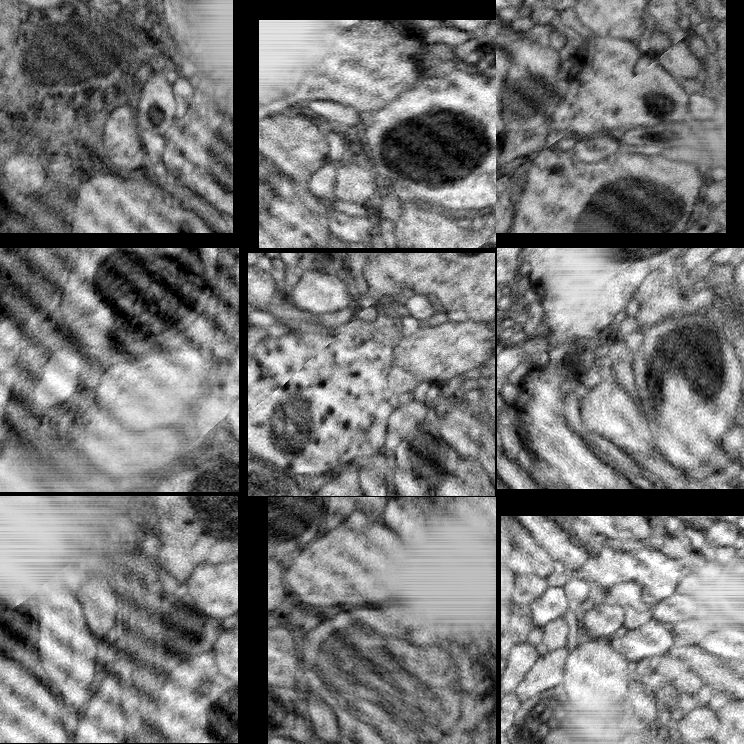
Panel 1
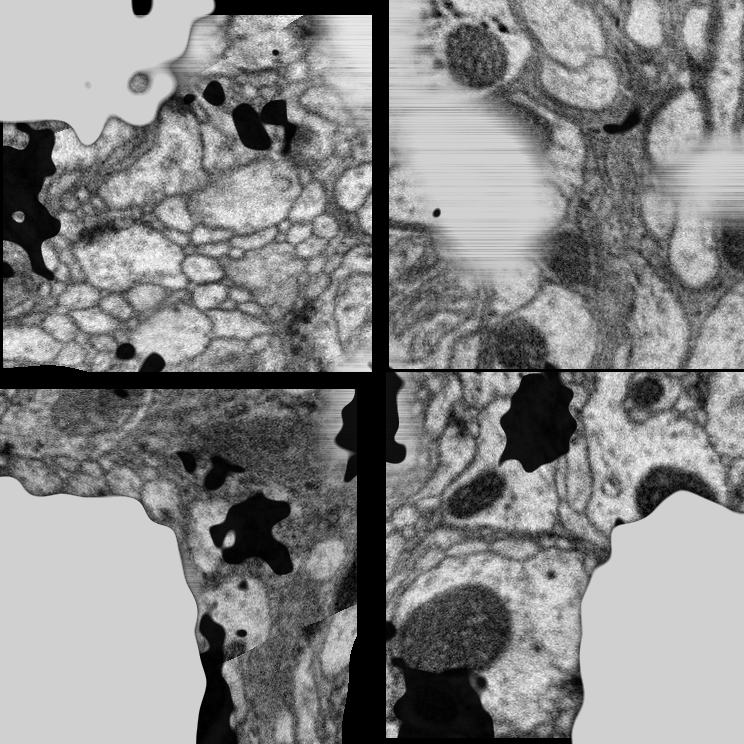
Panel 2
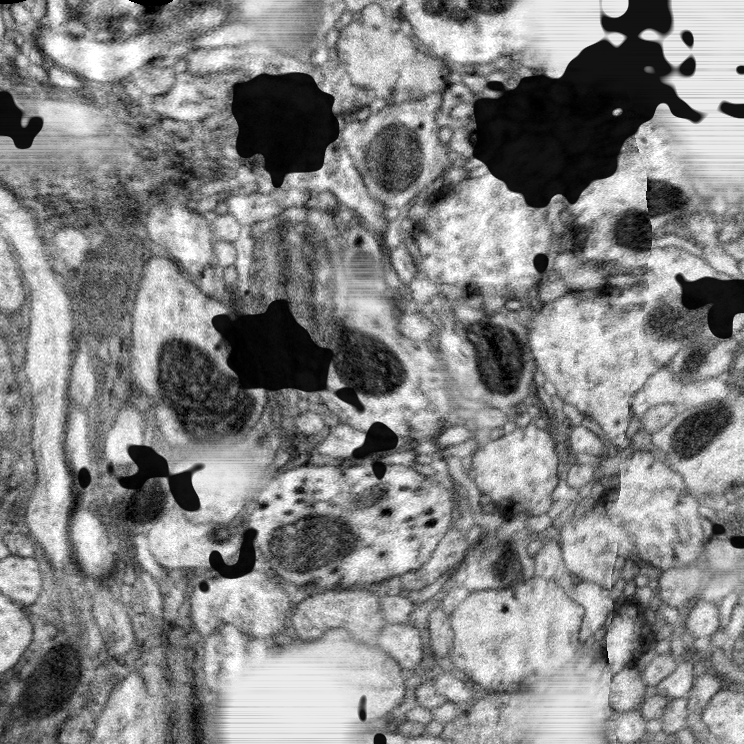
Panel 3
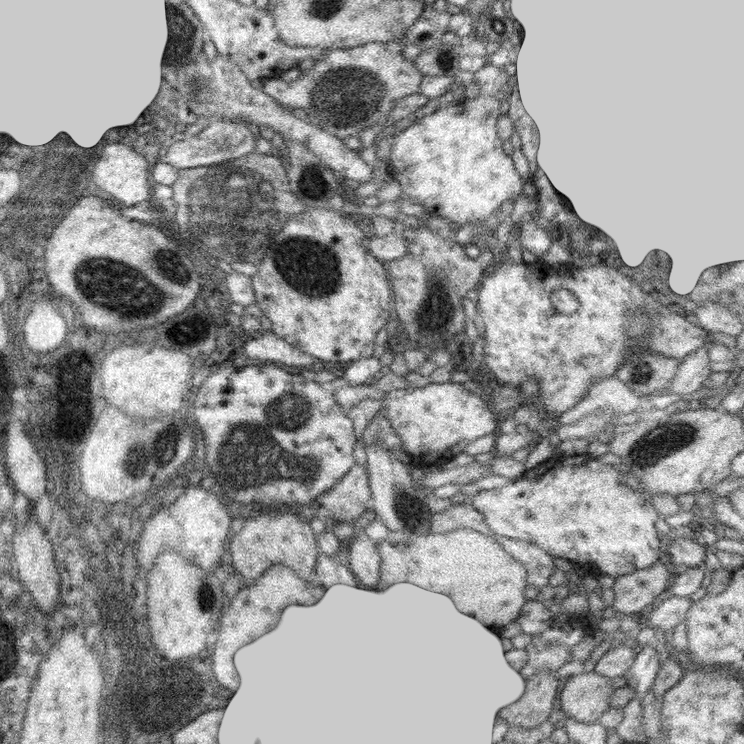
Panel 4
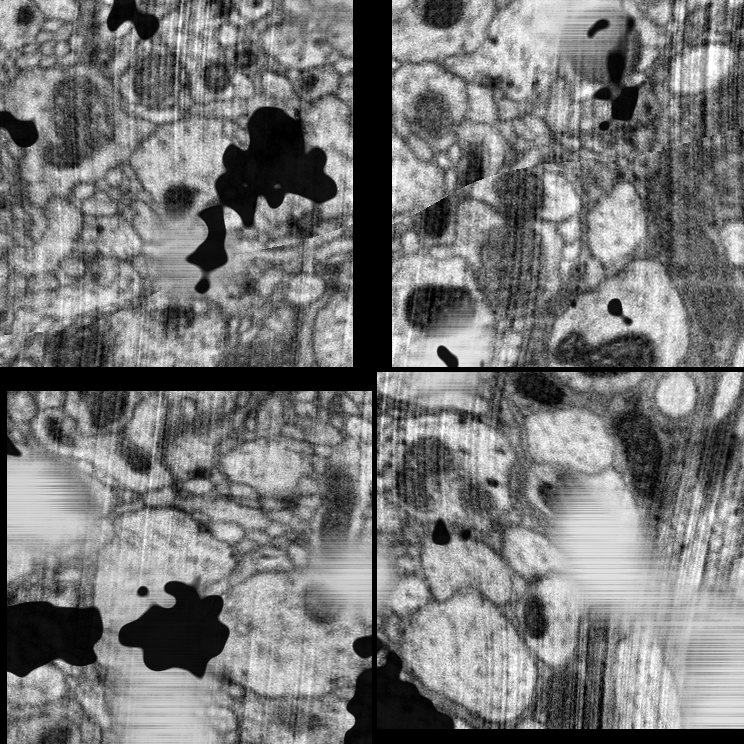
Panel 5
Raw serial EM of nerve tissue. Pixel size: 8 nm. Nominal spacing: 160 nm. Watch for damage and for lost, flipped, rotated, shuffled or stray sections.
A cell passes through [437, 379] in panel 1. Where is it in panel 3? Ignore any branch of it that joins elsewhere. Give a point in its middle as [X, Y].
[524, 469]

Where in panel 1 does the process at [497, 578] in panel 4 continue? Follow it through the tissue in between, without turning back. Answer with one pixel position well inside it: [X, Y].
[483, 507]

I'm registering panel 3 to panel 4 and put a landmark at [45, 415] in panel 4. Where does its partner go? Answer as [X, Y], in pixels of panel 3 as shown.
[118, 500]

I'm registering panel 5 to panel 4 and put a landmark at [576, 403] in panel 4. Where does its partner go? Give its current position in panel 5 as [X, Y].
[156, 456]

